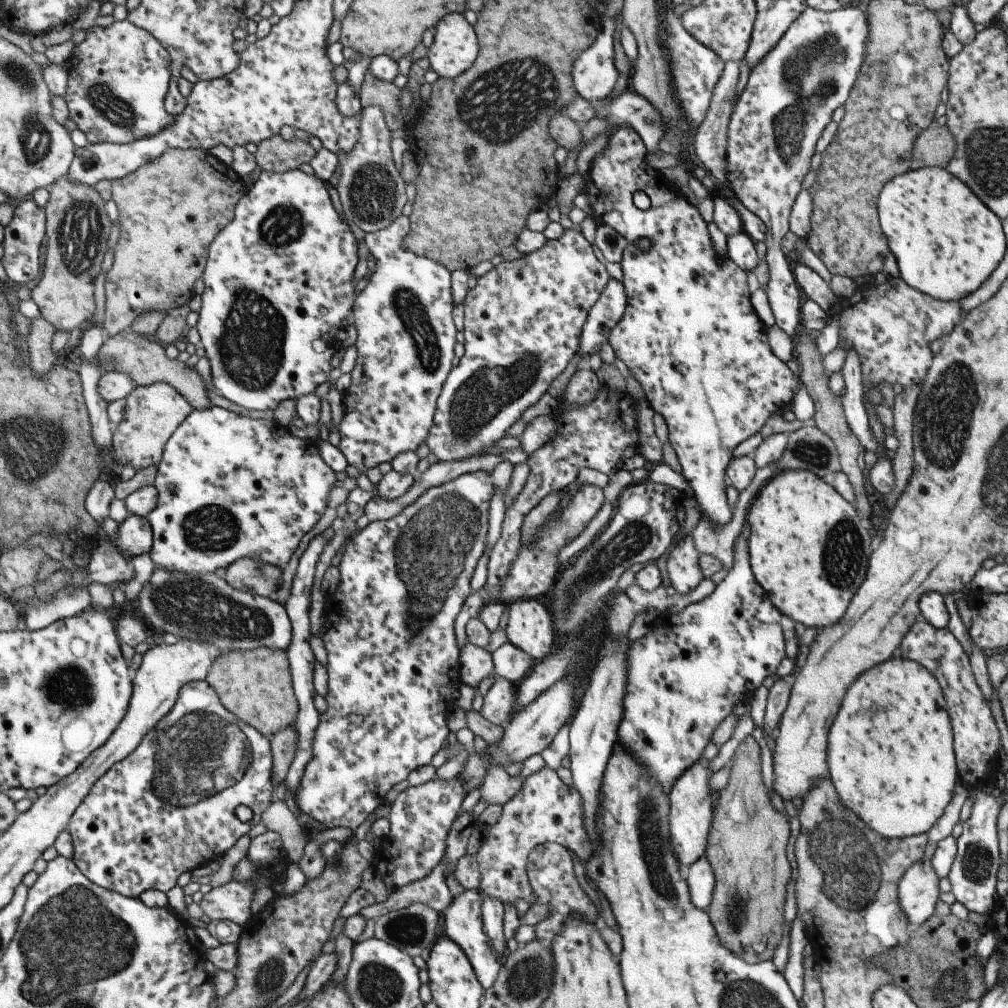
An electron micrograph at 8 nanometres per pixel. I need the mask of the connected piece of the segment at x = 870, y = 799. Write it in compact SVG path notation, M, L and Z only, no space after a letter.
M889 658L887 662L873 666L847 688L827 732L827 780L831 780L840 804L879 837L899 839L926 834L949 802L958 773L945 706L935 678L919 664L903 658Z

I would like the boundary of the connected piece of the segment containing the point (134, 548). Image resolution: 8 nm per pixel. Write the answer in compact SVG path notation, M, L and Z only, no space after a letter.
M129 514L117 528L118 535L110 540L113 547L129 552L133 557L148 554L152 546L152 533L145 517Z

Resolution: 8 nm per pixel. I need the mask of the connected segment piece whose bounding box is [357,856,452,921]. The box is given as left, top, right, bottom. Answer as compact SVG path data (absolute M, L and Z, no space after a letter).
M444 856L431 872L424 878L411 882L402 888L395 890L385 902L369 904L362 907L359 914L365 921L376 920L379 916L390 910L398 910L412 903L420 903L431 908L435 913L441 914L452 902L451 894L444 882Z

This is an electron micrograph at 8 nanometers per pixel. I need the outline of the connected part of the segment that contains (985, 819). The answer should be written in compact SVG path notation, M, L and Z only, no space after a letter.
M969 789L967 797L971 801L971 814L963 822L963 831L955 839L956 856L952 861L947 880L951 894L968 912L988 916L996 902L996 872L1000 858L996 836L996 817L1002 807L1000 799L982 794L977 789Z

